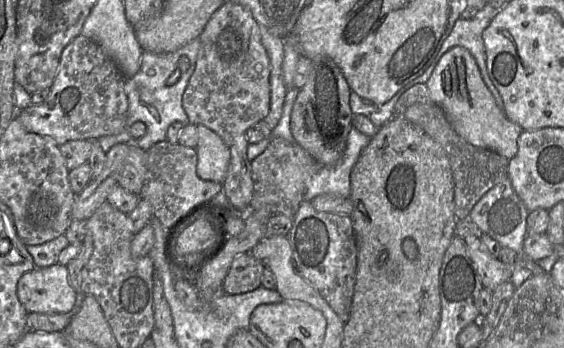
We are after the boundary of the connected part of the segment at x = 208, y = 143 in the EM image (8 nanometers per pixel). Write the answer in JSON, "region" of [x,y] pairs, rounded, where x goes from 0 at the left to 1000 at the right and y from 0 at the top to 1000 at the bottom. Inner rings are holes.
{"region":[[[348,359],[349,374],[349,503],[360,517],[395,529],[410,443],[394,397],[362,359]]]}

